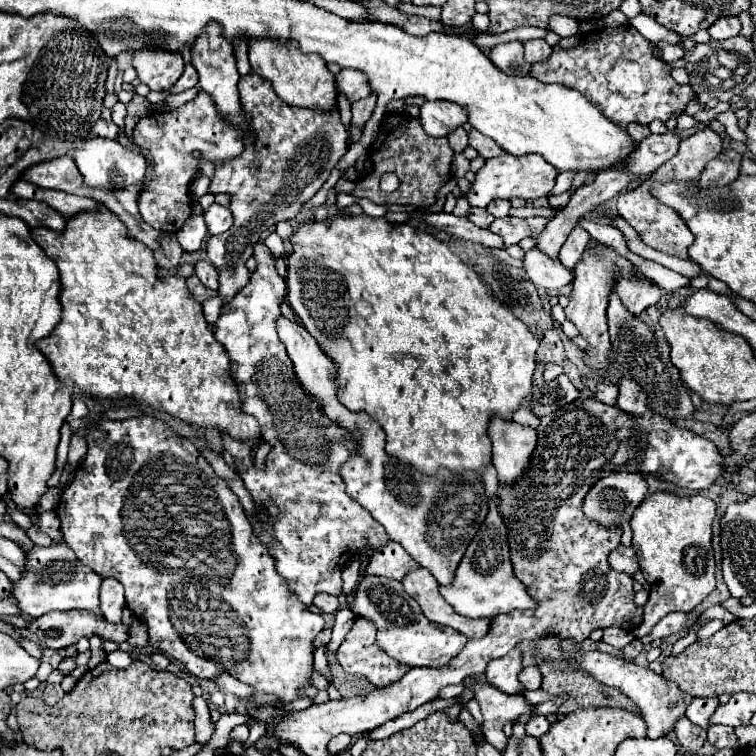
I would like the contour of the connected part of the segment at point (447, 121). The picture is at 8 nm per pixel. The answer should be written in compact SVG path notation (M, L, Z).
M426 101L420 107L420 123L422 129L430 137L444 137L456 127L460 127L466 121L466 109L460 105L454 105L450 101Z

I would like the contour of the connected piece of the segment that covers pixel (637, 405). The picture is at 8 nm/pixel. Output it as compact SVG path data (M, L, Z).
M624 377L624 379L620 379L618 389L620 389L618 407L624 413L630 413L634 417L646 413L646 395L644 395L644 391L640 389L640 385L636 381Z

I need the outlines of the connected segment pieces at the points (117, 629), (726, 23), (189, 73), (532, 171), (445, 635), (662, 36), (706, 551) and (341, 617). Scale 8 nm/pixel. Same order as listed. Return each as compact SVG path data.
M82 611L46 613L42 617L32 619L28 631L38 643L42 643L42 647L52 647L52 649L74 645L82 635L90 637L92 633L100 633L100 637L118 643L126 641L128 637L128 627L124 627L122 623L112 625L94 617L94 613L82 613Z
M736 15L720 17L718 21L714 21L714 25L710 25L708 31L710 31L710 35L712 35L714 41L736 37L740 33L740 19Z
M186 63L182 77L174 83L174 87L170 89L170 93L182 93L182 91L186 91L190 87L196 87L196 85L198 85L198 73L196 73L196 69L194 69L192 63Z
M504 153L500 157L488 159L482 165L482 169L476 173L476 177L470 183L470 189L464 193L464 197L472 207L486 207L492 199L520 197L526 201L534 201L534 199L546 197L554 189L556 175L558 175L558 171L538 153L530 153L530 155L522 155L522 157Z
M362 573L350 609L356 615L370 617L370 621L374 621L378 645L382 645L382 649L386 649L390 657L402 661L404 665L412 665L412 667L446 665L446 661L452 661L466 645L466 637L462 633L454 629L438 627L432 621L428 621L422 615L422 609L416 605L416 601L404 593L402 583L396 579Z
M644 13L636 15L634 19L630 19L630 25L634 29L638 29L652 43L658 43L658 41L666 41L666 43L672 43L672 45L680 43L680 35L678 33L674 33L670 29L662 29L662 25L658 25L652 17L648 17Z
M658 491L648 495L638 509L634 511L634 517L630 521L632 527L632 547L638 553L638 563L640 571L646 577L648 585L652 587L650 599L644 605L644 619L640 627L634 629L634 635L638 639L650 635L652 627L662 619L664 615L672 611L692 611L708 593L714 591L716 579L714 579L714 555L712 555L712 523L716 517L716 505L712 499L704 495L692 495L692 497L680 497L674 493Z
M340 609L334 615L336 615L336 619L334 619L334 629L332 629L332 639L328 643L330 651L336 651L340 647L340 643L344 641L344 637L348 635L348 631L352 629L352 625L356 621L356 615L350 609Z

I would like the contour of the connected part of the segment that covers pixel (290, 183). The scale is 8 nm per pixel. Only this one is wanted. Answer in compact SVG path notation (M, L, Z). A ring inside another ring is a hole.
M248 73L238 83L240 101L248 115L250 127L256 133L256 143L246 145L244 153L234 161L216 167L210 183L210 193L230 193L234 225L206 241L206 255L220 271L220 295L224 301L248 283L248 269L244 263L252 255L252 247L268 233L278 221L292 219L300 205L306 203L324 185L338 159L348 151L348 133L340 121L340 113L318 113L312 109L296 109L282 103L270 81Z

